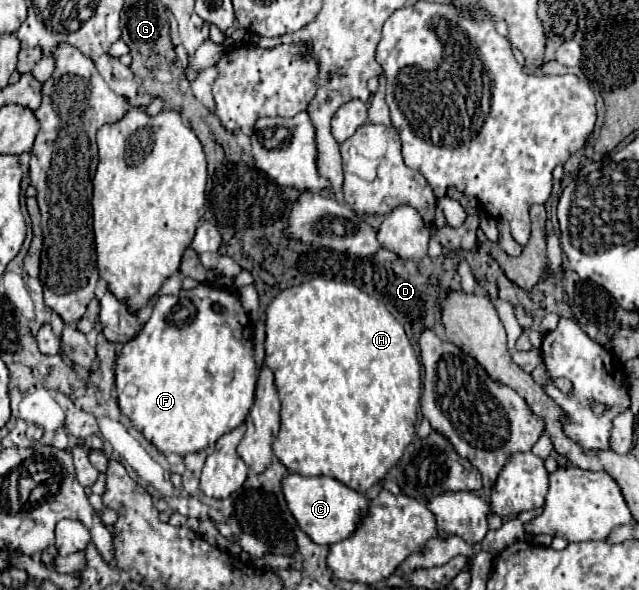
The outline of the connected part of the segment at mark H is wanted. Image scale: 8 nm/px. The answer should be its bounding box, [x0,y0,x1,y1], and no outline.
[265,279,421,493]

